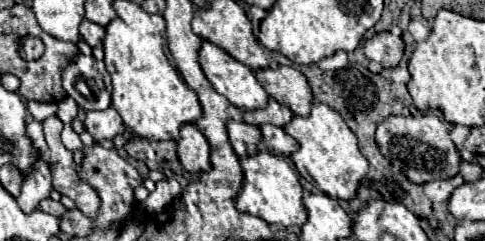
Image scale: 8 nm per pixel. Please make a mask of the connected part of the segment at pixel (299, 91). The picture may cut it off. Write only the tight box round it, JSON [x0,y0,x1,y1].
[255,65,313,115]

